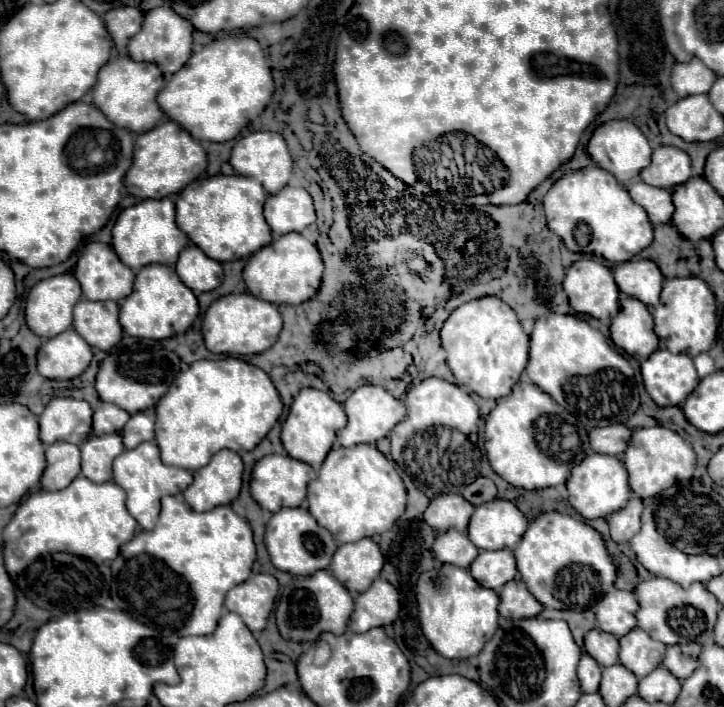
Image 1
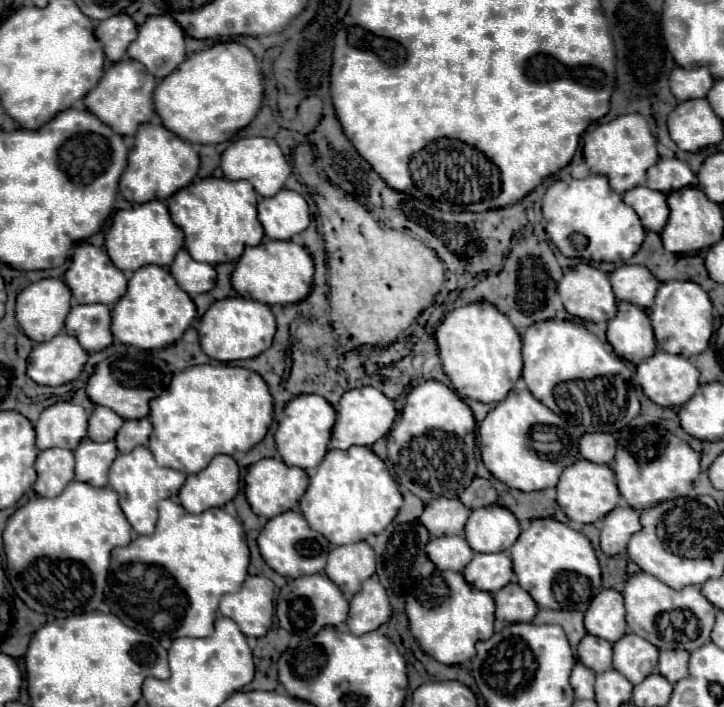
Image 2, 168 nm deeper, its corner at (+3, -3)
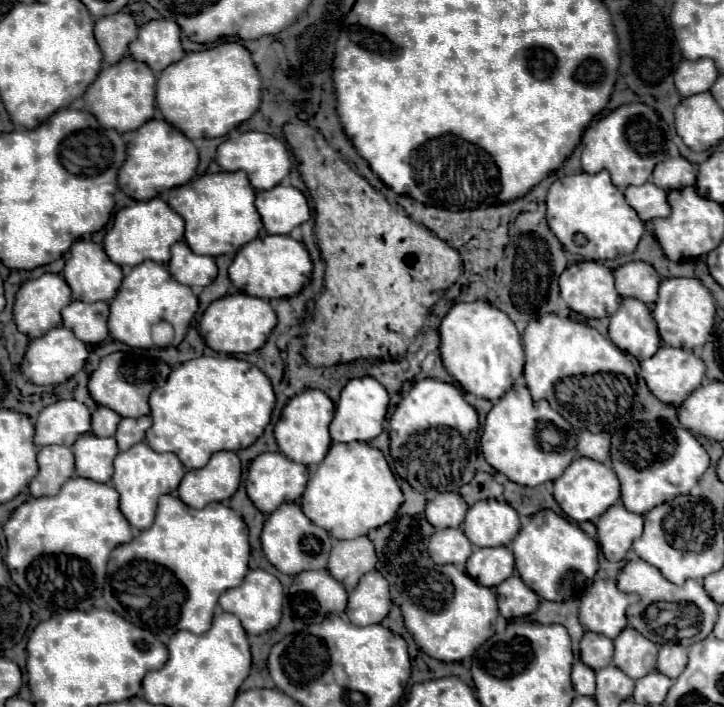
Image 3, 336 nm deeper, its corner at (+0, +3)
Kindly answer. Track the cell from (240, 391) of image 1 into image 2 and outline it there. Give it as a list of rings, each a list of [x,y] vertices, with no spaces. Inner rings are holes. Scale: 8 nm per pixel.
[[[201,364],[173,376],[173,382],[165,390],[165,394],[151,402],[149,418],[153,424],[149,450],[153,452],[157,464],[175,468],[183,474],[195,474],[201,472],[217,454],[247,452],[255,444],[259,444],[273,420],[273,398],[265,380],[253,370],[229,364]]]

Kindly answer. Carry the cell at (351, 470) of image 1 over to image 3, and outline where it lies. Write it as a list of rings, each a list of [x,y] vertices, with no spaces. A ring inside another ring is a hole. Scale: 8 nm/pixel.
[[[332,444],[326,458],[310,474],[306,492],[300,500],[302,512],[338,540],[364,536],[390,522],[400,504],[402,490],[388,468],[384,454],[370,444]]]

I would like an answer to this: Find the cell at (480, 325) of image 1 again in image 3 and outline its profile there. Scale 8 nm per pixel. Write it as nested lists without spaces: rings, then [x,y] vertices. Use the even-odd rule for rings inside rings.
[[[488,302],[456,304],[440,324],[440,356],[448,374],[470,394],[496,402],[523,373],[524,350],[514,322]]]

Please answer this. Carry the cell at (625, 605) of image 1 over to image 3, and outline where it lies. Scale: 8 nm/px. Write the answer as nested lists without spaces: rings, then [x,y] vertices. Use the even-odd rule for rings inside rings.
[[[596,578],[582,596],[578,618],[590,632],[616,638],[626,628],[626,608],[630,598],[616,588],[616,582]]]

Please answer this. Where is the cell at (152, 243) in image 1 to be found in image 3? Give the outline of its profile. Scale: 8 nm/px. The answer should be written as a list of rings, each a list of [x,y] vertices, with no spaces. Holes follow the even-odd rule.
[[[152,198],[148,202],[136,202],[132,206],[122,208],[114,226],[108,230],[104,238],[104,250],[108,258],[118,266],[136,266],[144,260],[154,260],[166,264],[170,260],[170,246],[184,238],[184,220],[168,208],[162,198]]]

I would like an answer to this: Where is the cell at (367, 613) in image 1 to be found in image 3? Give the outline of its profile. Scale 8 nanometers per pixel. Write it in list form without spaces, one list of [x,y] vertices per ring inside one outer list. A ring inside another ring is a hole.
[[[372,570],[364,574],[356,586],[356,590],[348,598],[346,614],[348,620],[356,626],[364,624],[380,624],[390,610],[390,594],[388,580],[380,576],[380,572]]]

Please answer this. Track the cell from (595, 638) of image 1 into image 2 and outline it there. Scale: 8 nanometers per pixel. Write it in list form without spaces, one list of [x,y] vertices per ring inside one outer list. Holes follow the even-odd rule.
[[[583,636],[583,640],[579,642],[579,648],[577,648],[577,656],[579,660],[589,666],[593,672],[601,674],[605,670],[611,668],[611,658],[613,658],[613,646],[603,640],[603,638],[597,638],[597,636]]]

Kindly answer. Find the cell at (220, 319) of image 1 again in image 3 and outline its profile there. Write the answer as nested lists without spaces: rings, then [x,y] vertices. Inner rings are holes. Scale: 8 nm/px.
[[[234,294],[224,296],[216,302],[212,302],[200,320],[200,336],[206,340],[206,344],[224,354],[248,354],[264,346],[268,334],[276,326],[276,314],[270,308],[268,300],[254,298],[248,294]]]

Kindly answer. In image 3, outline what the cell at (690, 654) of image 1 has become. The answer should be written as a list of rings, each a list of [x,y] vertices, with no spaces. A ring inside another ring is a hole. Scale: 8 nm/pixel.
[[[662,644],[657,655],[656,667],[668,678],[680,676],[684,670],[684,664],[688,662],[686,658],[686,648],[681,644]]]

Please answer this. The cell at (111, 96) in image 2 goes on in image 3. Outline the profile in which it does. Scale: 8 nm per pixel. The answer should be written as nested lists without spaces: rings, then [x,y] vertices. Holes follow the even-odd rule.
[[[130,56],[122,58],[114,66],[106,66],[100,70],[96,80],[84,92],[86,112],[90,112],[100,126],[112,128],[120,134],[140,128],[140,124],[148,122],[154,114],[154,92],[156,92],[156,76],[154,72]]]

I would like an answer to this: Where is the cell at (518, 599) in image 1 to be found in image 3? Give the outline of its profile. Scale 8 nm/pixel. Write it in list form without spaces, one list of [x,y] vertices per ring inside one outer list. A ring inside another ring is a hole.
[[[512,576],[504,580],[502,584],[498,584],[496,594],[498,594],[500,614],[506,620],[528,616],[540,604],[540,598],[536,596],[536,592],[532,592],[518,576]]]

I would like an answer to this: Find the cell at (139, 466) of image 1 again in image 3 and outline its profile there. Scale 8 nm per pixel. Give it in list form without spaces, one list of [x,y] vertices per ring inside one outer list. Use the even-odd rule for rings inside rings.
[[[146,442],[134,444],[128,452],[118,452],[113,466],[112,484],[120,494],[120,512],[126,516],[130,526],[134,526],[138,530],[150,528],[154,514],[156,514],[158,496],[176,492],[176,488],[184,476],[184,466],[180,464],[176,454],[154,452]]]

